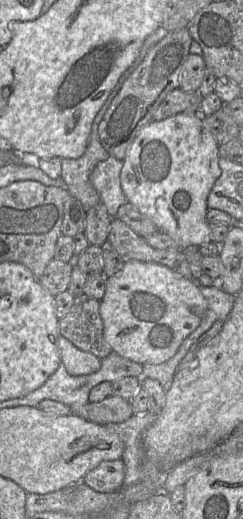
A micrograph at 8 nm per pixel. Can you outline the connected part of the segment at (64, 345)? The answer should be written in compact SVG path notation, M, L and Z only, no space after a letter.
M63 336L58 337L58 348L61 363L72 376L89 375L101 367L101 359L77 348Z

